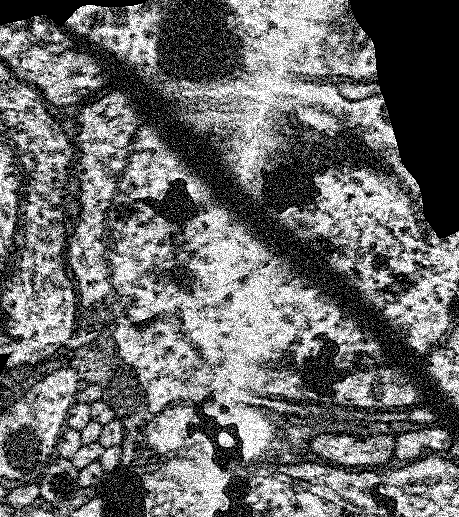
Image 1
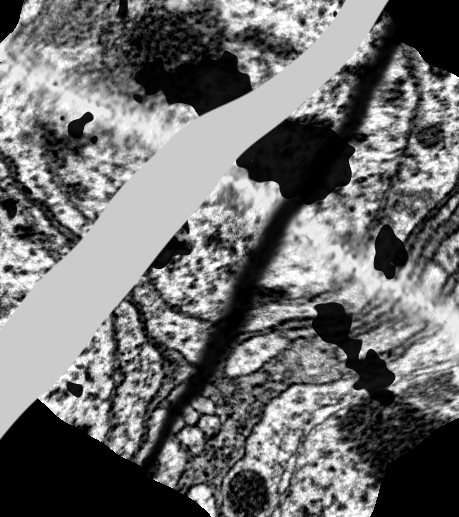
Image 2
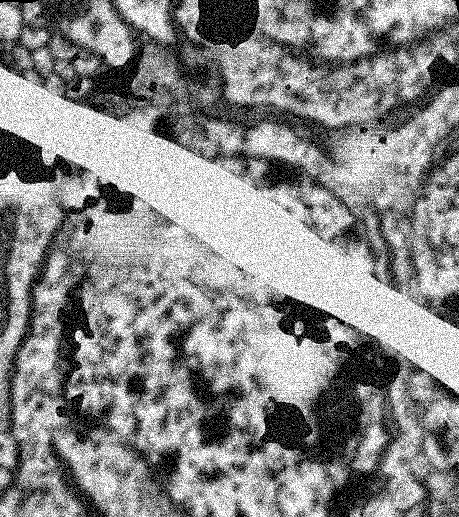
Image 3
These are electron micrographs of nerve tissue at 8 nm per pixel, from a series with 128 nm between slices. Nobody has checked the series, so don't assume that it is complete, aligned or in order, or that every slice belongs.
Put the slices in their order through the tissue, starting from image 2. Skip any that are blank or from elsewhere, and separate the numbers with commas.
2, 1, 3

